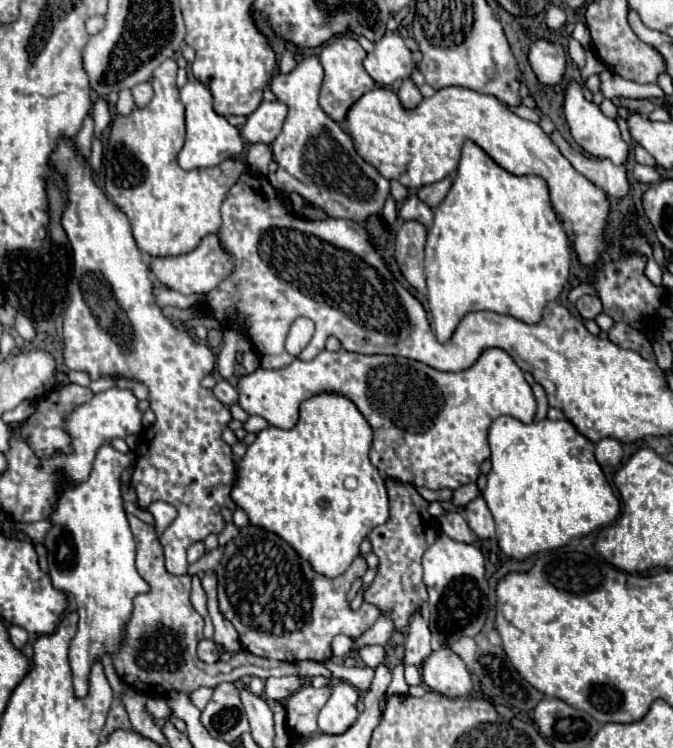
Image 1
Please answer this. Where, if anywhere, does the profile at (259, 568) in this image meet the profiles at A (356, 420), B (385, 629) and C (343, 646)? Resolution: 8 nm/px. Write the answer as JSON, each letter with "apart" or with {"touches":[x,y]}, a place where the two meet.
{"A":{"touches":[300,555]},"B":{"touches":[368,628]},"C":{"touches":[333,638]}}

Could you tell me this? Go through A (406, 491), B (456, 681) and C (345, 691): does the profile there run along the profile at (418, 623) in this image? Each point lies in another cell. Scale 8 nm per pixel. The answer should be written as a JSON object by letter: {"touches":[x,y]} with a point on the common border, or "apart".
{"A":{"touches":[412,617]},"B":{"touches":[426,658]},"C":"apart"}

